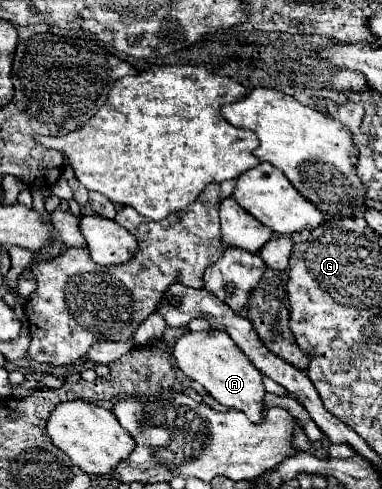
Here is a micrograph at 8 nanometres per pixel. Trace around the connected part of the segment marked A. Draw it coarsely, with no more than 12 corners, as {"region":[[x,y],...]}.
{"region":[[218,329],[186,331],[172,357],[220,405],[262,419],[262,373]]}

